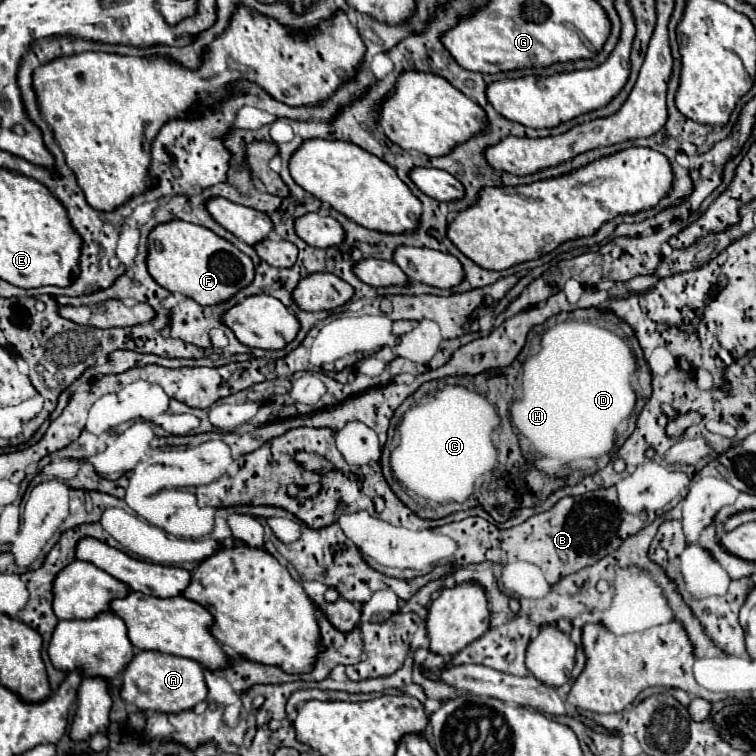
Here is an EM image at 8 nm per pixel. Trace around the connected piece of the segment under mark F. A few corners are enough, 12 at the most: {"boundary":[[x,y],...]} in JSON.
{"boundary":[[184,220],[150,230],[146,266],[202,306],[254,278],[244,252]]}

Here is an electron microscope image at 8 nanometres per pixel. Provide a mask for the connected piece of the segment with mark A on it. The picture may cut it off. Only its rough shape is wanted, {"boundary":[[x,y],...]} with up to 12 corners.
{"boundary":[[136,654],[120,698],[140,710],[182,712],[206,700],[202,666]]}

